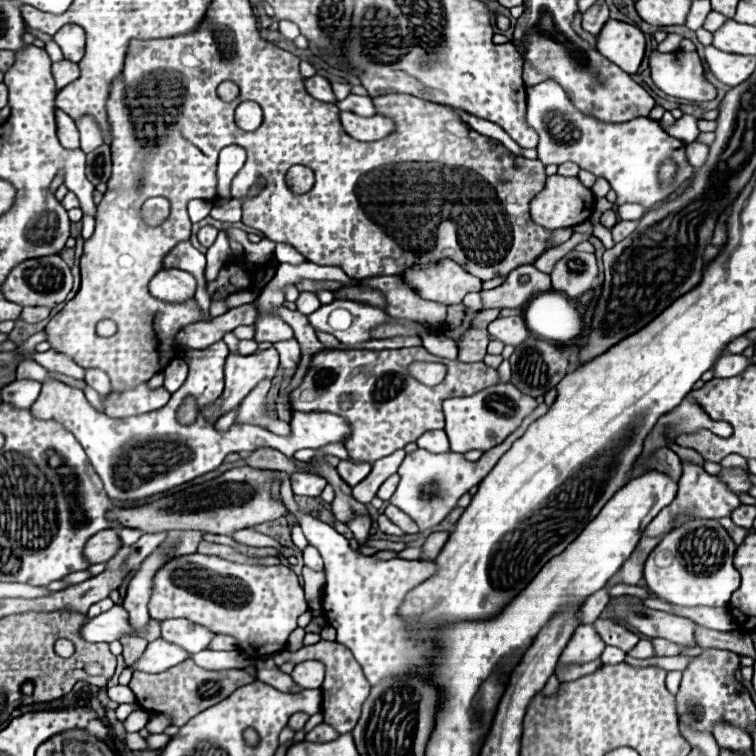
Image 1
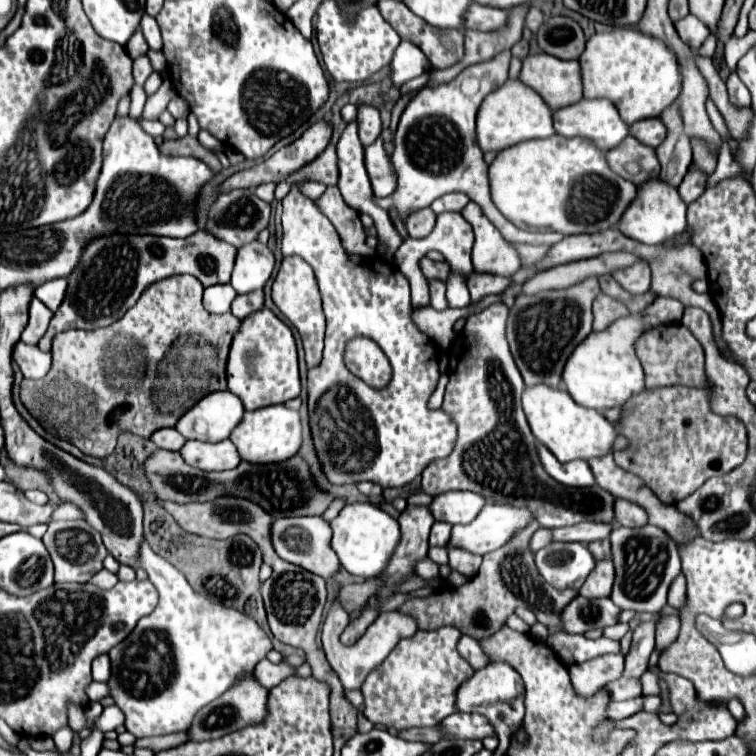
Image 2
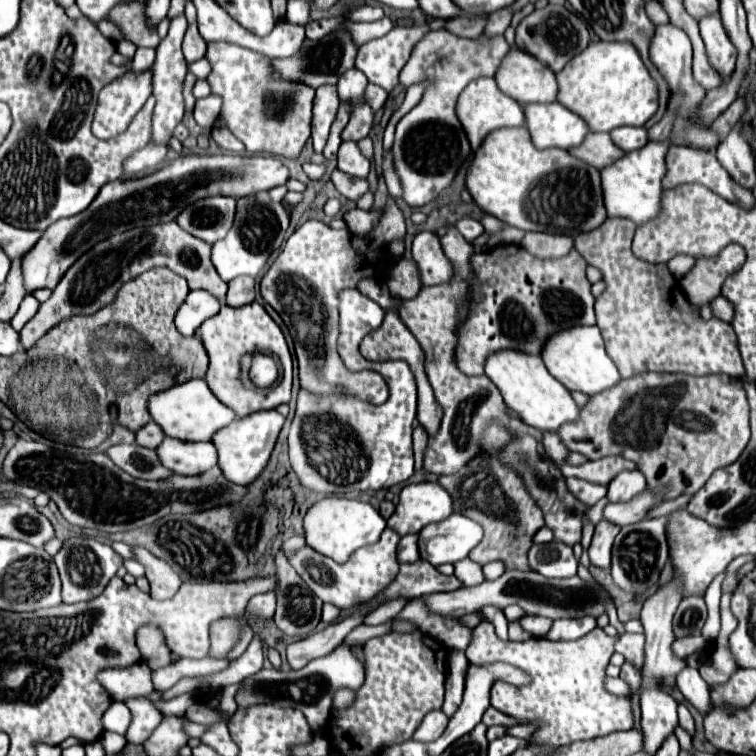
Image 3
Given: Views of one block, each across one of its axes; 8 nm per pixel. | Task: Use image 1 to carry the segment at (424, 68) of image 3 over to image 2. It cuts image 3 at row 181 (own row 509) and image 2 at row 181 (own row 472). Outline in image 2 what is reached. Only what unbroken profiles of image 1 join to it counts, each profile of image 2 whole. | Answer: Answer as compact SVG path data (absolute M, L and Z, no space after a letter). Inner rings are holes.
M510 50L500 52L488 62L480 62L462 70L452 82L420 90L406 106L400 116L400 124L394 138L392 164L398 172L398 190L382 200L376 200L384 210L396 206L404 218L412 210L430 206L436 198L450 192L464 192L472 202L478 202L486 218L502 232L508 242L524 244L556 244L564 236L558 232L540 232L540 230L520 230L508 222L490 198L488 186L488 164L482 158L482 150L476 142L476 112L486 94L502 86L508 80Z

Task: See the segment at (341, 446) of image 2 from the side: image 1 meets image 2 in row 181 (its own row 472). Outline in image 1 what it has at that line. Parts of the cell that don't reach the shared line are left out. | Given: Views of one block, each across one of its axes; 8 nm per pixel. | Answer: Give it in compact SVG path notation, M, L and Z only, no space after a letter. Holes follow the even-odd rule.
M300 472L300 474L292 474L292 490L296 496L320 496L320 492L324 490L328 482L316 474L306 474L306 472Z

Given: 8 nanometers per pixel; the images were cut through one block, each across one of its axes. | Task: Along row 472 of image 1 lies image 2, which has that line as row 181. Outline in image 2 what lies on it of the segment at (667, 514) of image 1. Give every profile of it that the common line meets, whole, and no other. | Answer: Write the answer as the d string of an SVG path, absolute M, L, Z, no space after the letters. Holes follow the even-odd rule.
M690 164L688 172L686 172L686 178L684 178L682 184L678 186L680 198L682 198L686 204L694 202L694 200L706 190L706 182L708 182L708 174L702 172L696 164Z

